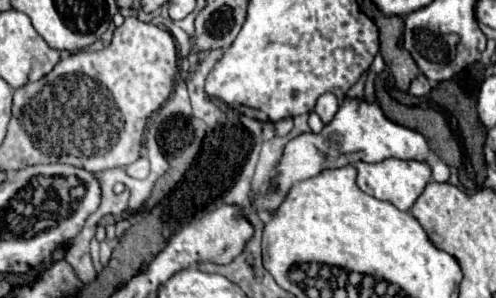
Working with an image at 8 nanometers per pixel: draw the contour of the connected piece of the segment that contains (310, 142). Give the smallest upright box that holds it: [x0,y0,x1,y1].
[256,100,428,212]

